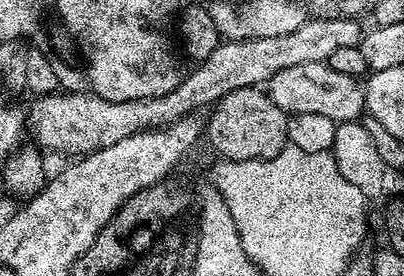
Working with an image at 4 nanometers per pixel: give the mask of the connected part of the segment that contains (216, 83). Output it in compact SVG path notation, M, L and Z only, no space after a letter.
M308 18L298 30L290 30L290 34L278 34L277 36L263 36L257 40L229 40L221 42L216 47L214 54L210 58L199 61L192 73L185 75L170 90L170 94L162 94L154 98L138 98L137 100L127 100L126 102L110 102L103 100L100 96L89 93L53 94L41 96L33 99L32 105L28 108L28 128L32 131L32 136L41 149L49 148L52 152L65 152L68 158L79 158L89 156L91 152L102 150L106 146L114 146L114 142L122 142L122 138L133 136L139 132L147 132L157 128L163 128L174 122L178 122L184 116L191 116L199 113L199 108L207 109L215 105L217 100L221 100L230 90L242 90L243 88L255 88L267 85L278 70L286 70L286 66L302 66L302 62L326 62L330 54L324 54L324 28L326 23L332 24L332 18L325 20Z

